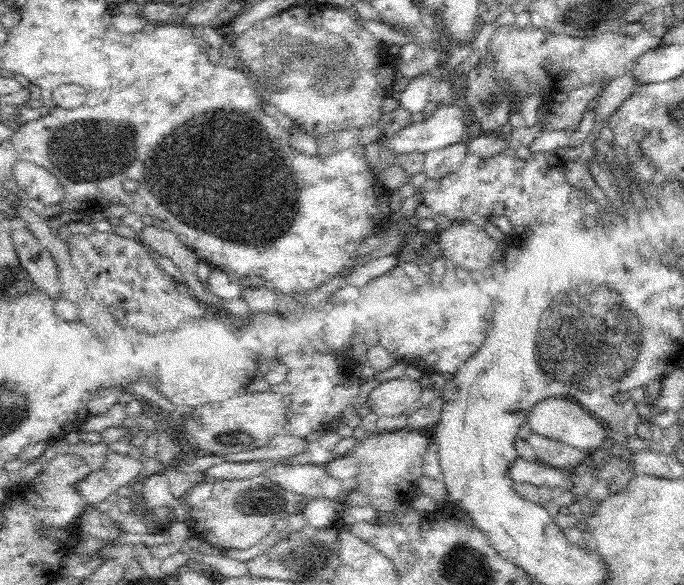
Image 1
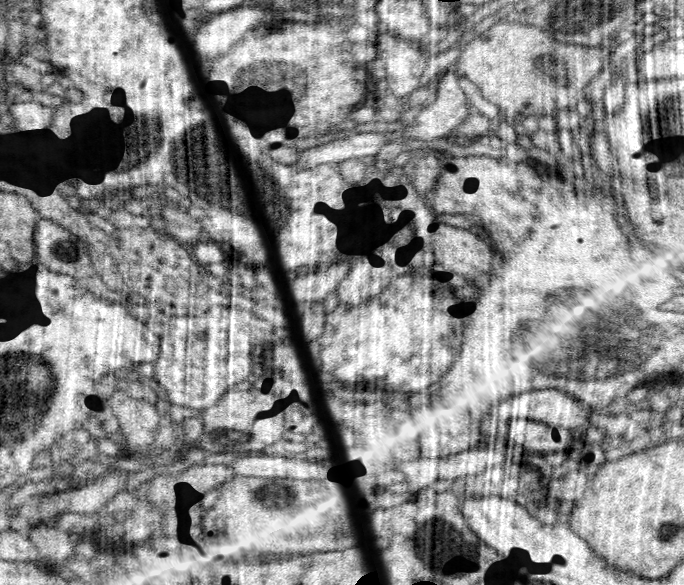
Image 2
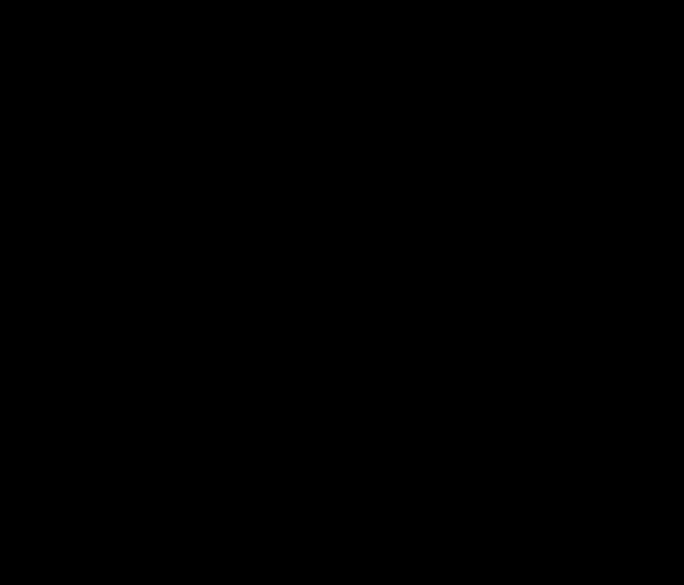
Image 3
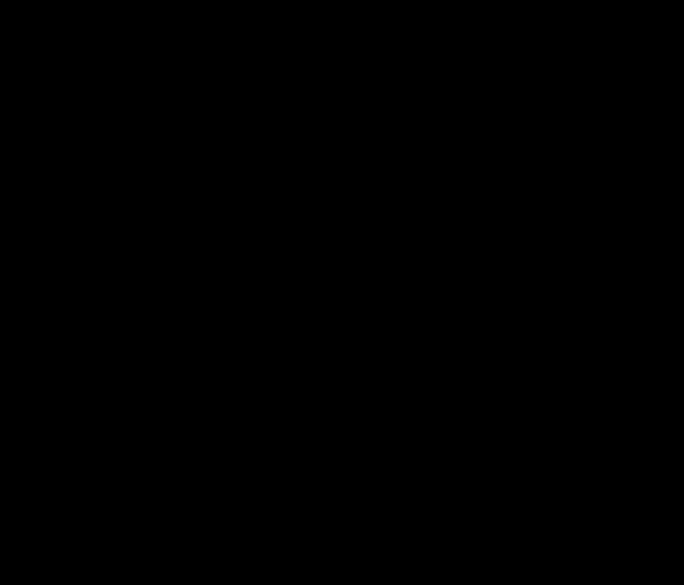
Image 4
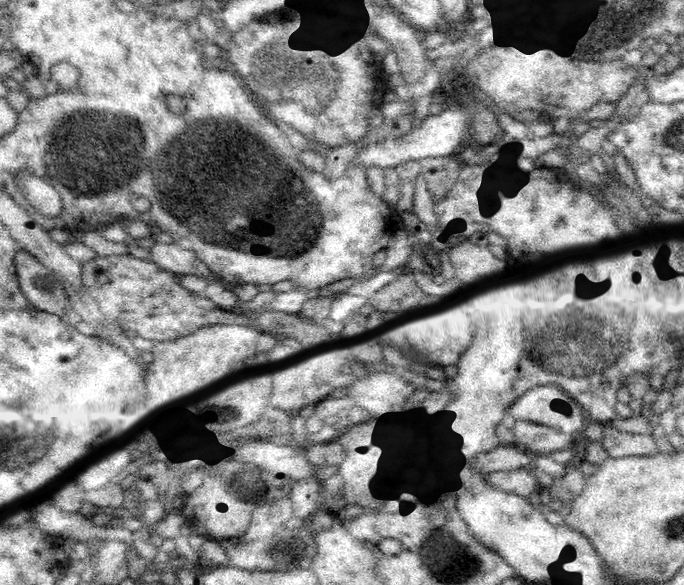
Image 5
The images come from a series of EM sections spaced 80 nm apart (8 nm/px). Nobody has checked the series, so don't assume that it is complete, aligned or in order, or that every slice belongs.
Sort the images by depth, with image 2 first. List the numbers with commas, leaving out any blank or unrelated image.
2, 5, 1

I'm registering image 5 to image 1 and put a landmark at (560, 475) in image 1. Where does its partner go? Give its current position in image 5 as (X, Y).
(543, 462)

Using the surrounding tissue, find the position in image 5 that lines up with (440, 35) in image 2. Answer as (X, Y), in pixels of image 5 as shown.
(447, 33)

